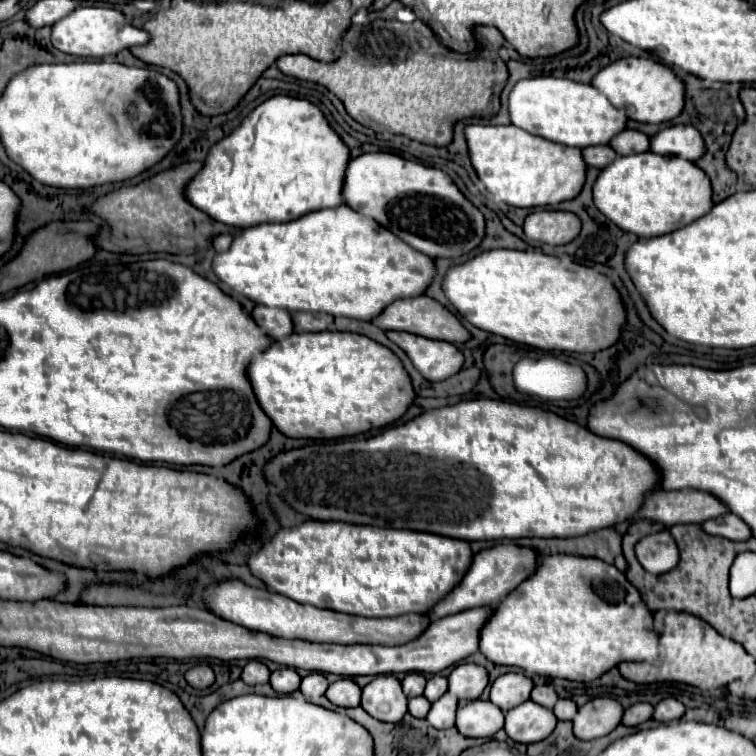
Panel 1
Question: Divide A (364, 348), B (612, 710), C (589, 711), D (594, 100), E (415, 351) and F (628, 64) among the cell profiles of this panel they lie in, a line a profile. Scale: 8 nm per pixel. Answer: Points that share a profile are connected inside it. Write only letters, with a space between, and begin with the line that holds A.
A
B C
D
E
F

